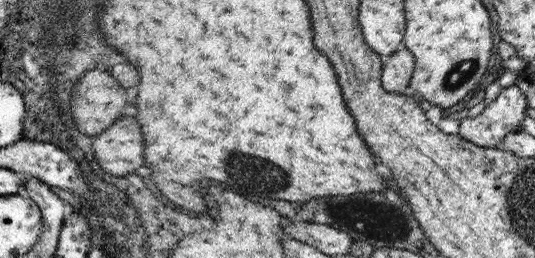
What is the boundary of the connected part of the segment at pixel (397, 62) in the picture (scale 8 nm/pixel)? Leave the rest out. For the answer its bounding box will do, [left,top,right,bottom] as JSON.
[382,45,415,93]

